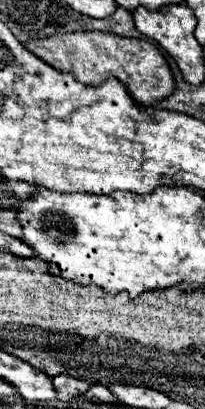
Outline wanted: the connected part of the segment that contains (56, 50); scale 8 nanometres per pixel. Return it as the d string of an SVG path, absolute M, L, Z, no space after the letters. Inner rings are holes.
M76 31L50 35L44 39L30 39L24 47L54 69L72 73L80 83L100 85L108 77L116 77L128 87L128 91L140 105L150 105L174 91L174 79L164 55L146 39L120 37L102 31Z

